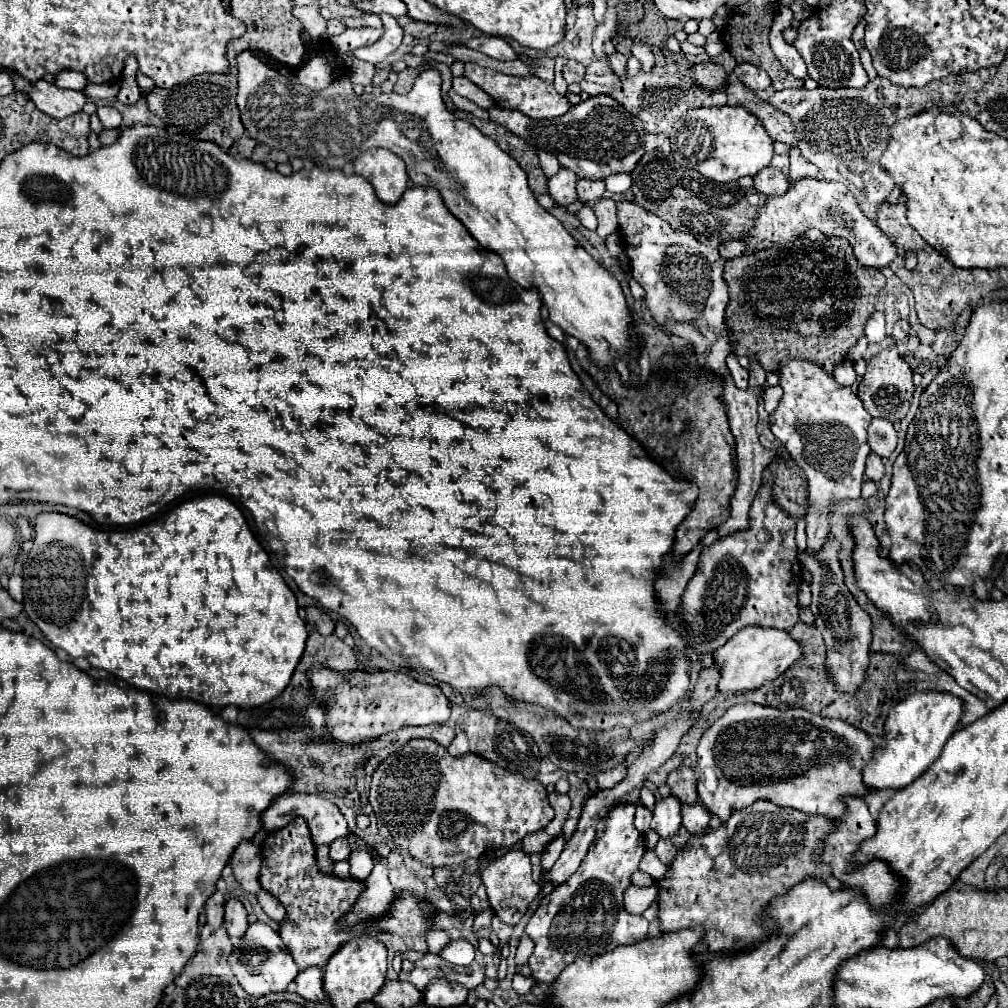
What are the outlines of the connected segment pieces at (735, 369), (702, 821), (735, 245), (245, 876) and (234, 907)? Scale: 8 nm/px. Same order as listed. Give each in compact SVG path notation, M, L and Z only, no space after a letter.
M735 354L727 356L727 368L729 368L729 372L731 372L733 380L735 380L735 386L737 388L747 388L747 384L749 384L749 372L739 366Z
M697 802L697 804L691 804L691 806L683 808L681 818L683 818L683 826L685 826L687 832L699 834L699 832L707 830L711 814L707 814L707 810L703 810L703 804Z
M735 240L735 242L725 242L723 246L719 246L719 254L725 258L725 260L731 260L731 258L737 258L745 252L745 244Z
M241 842L237 850L231 856L231 868L237 878L237 882L251 894L257 894L261 890L259 886L259 848L249 842Z
M237 900L227 902L227 906L225 906L225 924L223 926L225 926L229 936L243 936L247 932L249 922L247 922L247 912L245 912L241 902L237 902Z

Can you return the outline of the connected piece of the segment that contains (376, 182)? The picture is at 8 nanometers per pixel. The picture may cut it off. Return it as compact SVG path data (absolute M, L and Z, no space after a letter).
M367 150L353 164L355 174L363 176L385 204L395 204L409 186L405 162L391 150Z

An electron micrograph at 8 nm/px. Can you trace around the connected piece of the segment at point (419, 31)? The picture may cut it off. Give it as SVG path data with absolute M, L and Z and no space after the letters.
M401 16L401 18L397 18L397 22L399 22L399 26L405 30L405 34L411 34L411 36L417 38L417 40L425 40L425 38L429 38L429 36L437 30L435 24L419 22L419 20L413 20L413 18L409 18L409 16Z

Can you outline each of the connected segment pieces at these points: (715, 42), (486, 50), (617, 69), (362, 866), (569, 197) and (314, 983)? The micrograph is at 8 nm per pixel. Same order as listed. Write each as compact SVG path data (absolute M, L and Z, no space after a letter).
M713 32L707 37L707 42L704 46L706 53L711 56L715 57L721 54L724 50L724 40L720 33Z
M479 36L479 38L471 38L465 42L457 42L461 46L467 46L471 50L479 50L489 58L495 60L515 60L517 54L513 52L513 48L503 40L503 38L495 38L495 36Z
M613 52L611 56L607 56L607 60L609 60L609 66L613 68L615 74L623 74L623 72L625 72L625 62L627 62L627 58L625 58L623 54Z
M359 844L359 846L351 852L348 862L349 866L351 866L351 868L349 868L351 878L355 878L355 880L365 880L365 878L371 874L373 864L375 864L375 860L373 860L373 856L371 856L371 852L367 850L365 844Z
M561 168L555 176L549 178L547 186L549 186L549 196L555 200L557 206L569 206L571 202L575 202L575 184L577 184L577 176L567 170Z
M305 970L305 972L299 972L297 978L295 978L295 984L297 984L297 994L309 1002L323 1002L325 1000L325 994L323 994L323 974L321 970Z

